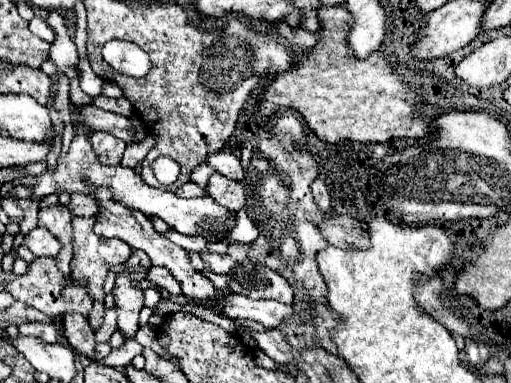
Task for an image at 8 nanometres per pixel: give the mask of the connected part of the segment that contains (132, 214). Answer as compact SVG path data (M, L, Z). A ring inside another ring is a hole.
M97 188L97 190L89 192L89 194L95 198L95 202L97 202L97 206L99 206L99 214L95 216L95 226L93 226L93 232L95 232L95 234L105 236L105 238L119 238L119 240L127 242L131 248L143 250L143 252L151 258L153 266L165 266L165 268L169 268L169 272L181 282L183 294L187 294L187 296L191 296L191 298L211 300L211 298L215 298L217 294L229 292L229 290L215 290L209 278L205 278L205 276L201 276L197 270L193 270L193 266L191 266L191 262L189 262L189 258L187 258L187 252L185 252L183 248L179 248L179 246L175 246L175 244L173 244L171 240L167 240L163 234L159 234L159 232L153 228L151 220L149 220L145 214L135 212L133 208L127 208L125 204L119 204L119 202L111 196L111 192L107 192L107 188Z

